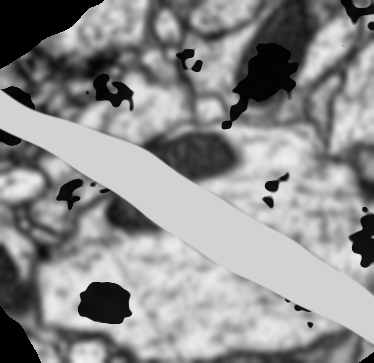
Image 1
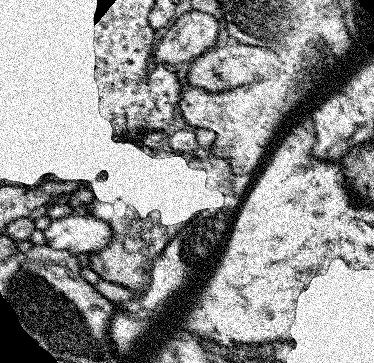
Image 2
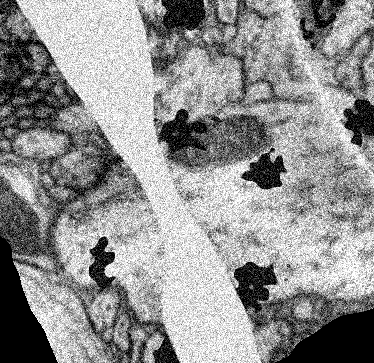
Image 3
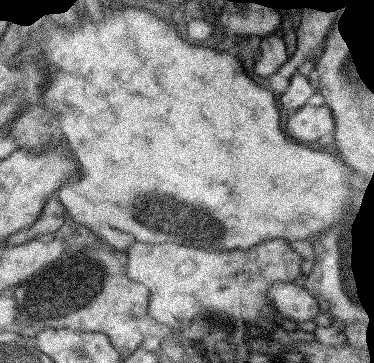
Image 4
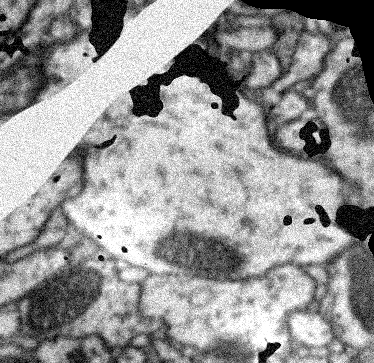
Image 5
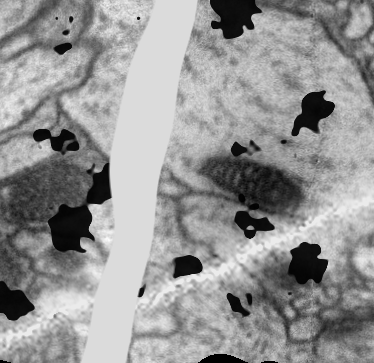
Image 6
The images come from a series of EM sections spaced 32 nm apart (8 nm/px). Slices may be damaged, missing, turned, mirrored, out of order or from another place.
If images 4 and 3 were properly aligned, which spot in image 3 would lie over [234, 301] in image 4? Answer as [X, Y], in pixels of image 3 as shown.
[83, 116]

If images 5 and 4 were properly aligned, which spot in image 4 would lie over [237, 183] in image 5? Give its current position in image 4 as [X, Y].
[227, 158]

